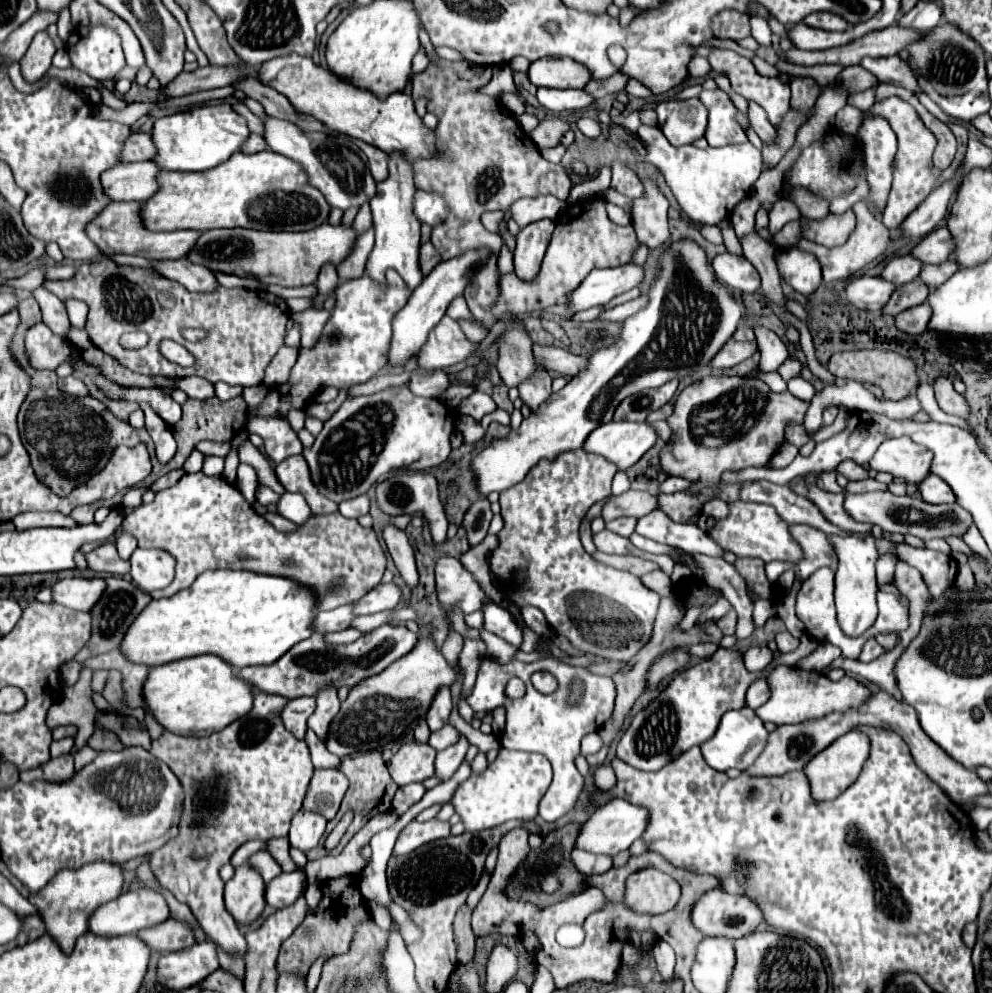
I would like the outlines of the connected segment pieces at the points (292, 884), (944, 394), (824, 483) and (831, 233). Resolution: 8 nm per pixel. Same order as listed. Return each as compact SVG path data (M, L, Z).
M300 870L276 876L272 882L266 884L266 904L276 910L290 906L304 892L304 884L306 876Z
M944 376L934 380L934 394L936 394L936 402L938 406L946 412L946 414L954 414L960 418L968 416L968 404L964 400L964 396L960 396L954 388L952 382Z
M824 472L820 478L818 478L818 486L822 486L822 490L830 490L830 492L844 492L844 488L840 488L836 484L836 472Z
M846 210L844 214L828 212L828 216L822 220L810 220L806 216L800 216L800 222L802 222L802 238L810 238L812 242L832 248L846 242L846 238L856 226L856 216L852 210Z

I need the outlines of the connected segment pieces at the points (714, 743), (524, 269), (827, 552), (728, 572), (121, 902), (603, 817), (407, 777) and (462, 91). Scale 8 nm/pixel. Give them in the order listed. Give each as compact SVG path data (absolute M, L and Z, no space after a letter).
M744 706L740 710L726 712L720 720L720 726L718 726L714 738L710 738L710 742L706 742L700 750L702 750L702 756L708 762L708 766L712 766L714 770L720 770L720 772L724 772L728 768L746 770L748 766L754 764L758 754L764 750L766 738L768 738L768 732L766 732L762 720L756 716L756 712L752 708Z
M550 220L528 224L518 232L516 250L514 250L514 270L520 280L532 282L538 276L552 232L554 232L554 222Z
M790 526L790 532L804 550L804 560L796 564L796 578L806 580L810 574L814 574L814 570L824 566L836 570L838 560L834 558L834 546L830 546L830 540L824 532L810 526Z
M692 554L696 564L704 570L704 582L712 588L718 588L724 598L734 606L738 614L738 628L736 638L748 638L754 628L752 620L752 608L754 602L746 592L746 580L738 574L734 564L726 562L724 558L710 558L704 554Z
M140 888L136 892L122 892L114 902L108 902L106 906L100 906L90 916L90 932L96 936L124 936L124 934L136 934L142 928L160 924L168 918L168 904L166 900L146 888Z
M614 798L612 802L604 804L602 808L598 808L584 824L582 830L578 832L576 838L576 848L586 850L590 854L606 854L606 856L616 856L622 850L628 850L630 844L634 840L638 840L642 836L642 832L646 830L648 824L648 814L644 808L634 806L626 800Z
M410 740L388 760L388 772L399 787L423 782L434 774L436 750L428 744Z
M438 58L430 62L424 72L412 74L412 98L426 98L426 110L438 118L438 154L428 160L412 162L414 182L426 192L442 194L450 214L442 226L434 226L430 242L442 254L442 260L462 256L466 250L484 248L490 250L490 258L474 270L474 278L464 290L468 308L476 320L482 324L502 322L506 328L496 338L498 342L498 362L494 364L500 378L508 388L518 386L536 368L530 346L534 344L524 328L524 322L506 314L506 318L490 318L490 306L498 298L496 284L500 282L498 256L502 248L502 238L498 234L482 228L480 216L488 210L506 210L520 198L552 194L562 202L568 200L570 174L562 164L552 164L542 158L540 150L534 148L534 140L522 130L514 114L498 102L498 98L482 94L480 88L492 78L492 66L470 66L470 62L450 62Z

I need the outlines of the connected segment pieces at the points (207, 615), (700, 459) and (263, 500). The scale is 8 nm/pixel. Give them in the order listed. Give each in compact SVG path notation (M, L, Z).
M208 570L200 574L194 584L186 590L170 598L152 600L142 614L130 624L126 630L126 638L122 640L122 654L132 664L146 664L148 668L168 664L174 660L182 660L186 656L200 656L200 654L214 654L220 656L224 662L240 670L244 666L258 666L258 664L274 664L286 650L290 650L300 640L312 636L310 622L314 614L316 598L312 590L304 586L296 586L292 580L254 574L246 570Z
M706 376L706 378L702 378L700 382L694 382L694 384L686 386L686 388L680 392L680 396L676 398L676 402L674 402L674 412L672 412L672 416L666 420L668 426L670 426L670 430L672 430L672 436L670 436L670 440L666 442L666 446L664 446L662 454L660 454L660 466L662 466L662 470L664 470L668 476L680 476L680 478L690 480L690 482L710 482L710 484L718 484L724 472L738 472L738 470L744 470L744 468L750 468L750 466L766 466L766 462L768 462L774 454L780 452L780 448L782 448L782 444L784 444L784 440L786 440L786 438L784 438L786 426L792 424L792 422L802 424L808 406L810 406L810 404L808 404L806 400L800 400L800 398L792 396L790 392L780 392L780 394L772 392L764 382L760 382L760 380L754 378L754 376Z
M262 484L258 486L256 494L258 494L256 498L258 498L258 502L260 502L262 506L268 506L268 504L274 504L274 506L276 506L278 500L280 500L280 496L278 496L276 492L272 492L270 488L266 488L266 486L262 486Z

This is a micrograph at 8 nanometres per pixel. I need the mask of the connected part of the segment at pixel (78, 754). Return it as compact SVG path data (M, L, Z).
M86 745L84 748L80 748L80 750L74 748L72 754L74 754L74 768L76 771L79 771L91 763L98 755L98 752Z

